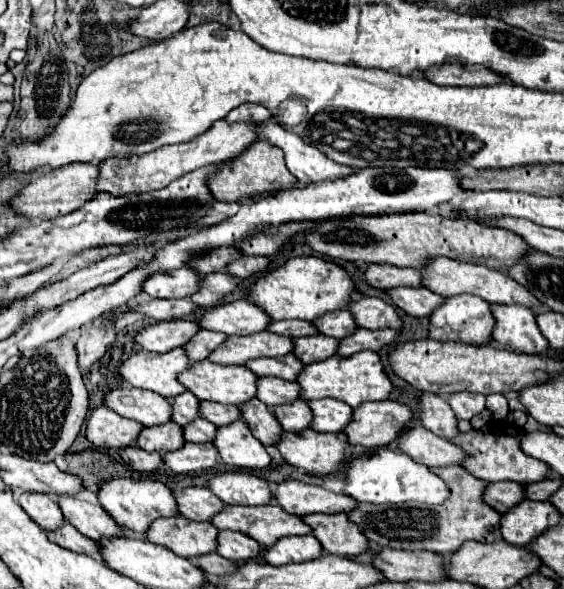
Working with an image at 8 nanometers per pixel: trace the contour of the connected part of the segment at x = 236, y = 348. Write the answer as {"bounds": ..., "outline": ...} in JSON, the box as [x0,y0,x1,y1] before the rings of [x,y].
{"bounds":[208,334,292,364],"outline":[[[248,334],[248,336],[232,336],[220,344],[208,360],[216,364],[244,364],[250,358],[260,356],[284,356],[292,352],[292,338],[284,338],[278,334]]]}

